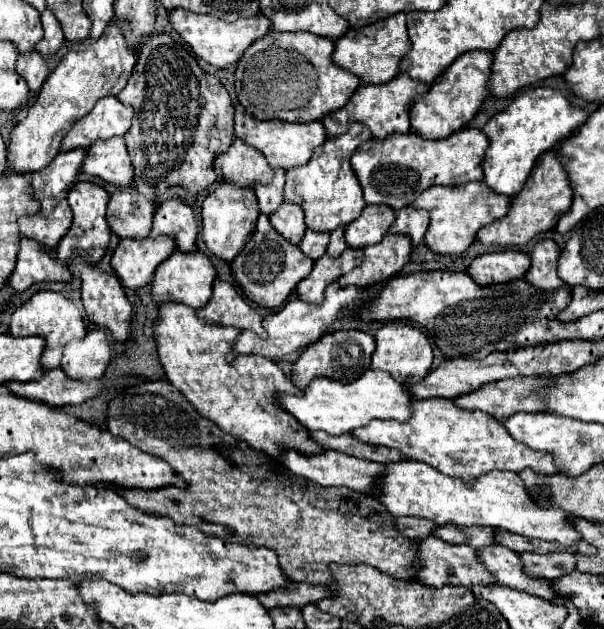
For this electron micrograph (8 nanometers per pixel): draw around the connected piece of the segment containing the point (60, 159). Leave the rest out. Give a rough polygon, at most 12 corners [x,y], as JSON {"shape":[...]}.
{"shape":[[86,149],[60,151],[30,175],[48,215],[82,171]]}

